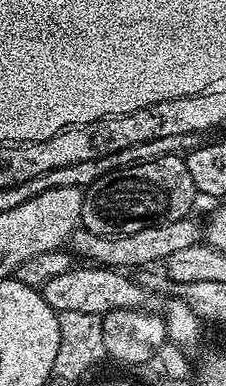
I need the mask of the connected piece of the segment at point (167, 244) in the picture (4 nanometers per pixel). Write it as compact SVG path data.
M186 217L179 221L167 221L147 229L139 229L139 233L130 235L96 235L84 229L78 229L69 236L68 250L78 260L98 267L112 267L114 269L152 268L154 265L164 264L171 253L179 249L191 249L191 245L202 242L203 227L196 223L193 217Z

